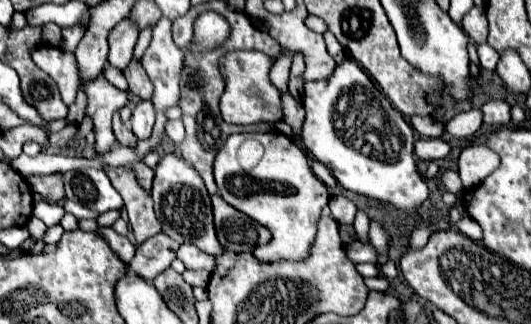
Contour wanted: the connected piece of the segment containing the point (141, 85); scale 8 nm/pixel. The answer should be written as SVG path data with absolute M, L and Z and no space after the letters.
M131 61L127 65L127 69L123 71L123 75L129 81L129 91L131 93L135 93L135 95L139 95L143 99L151 99L153 87L151 87L151 81L147 79L147 73L143 71L139 61Z

